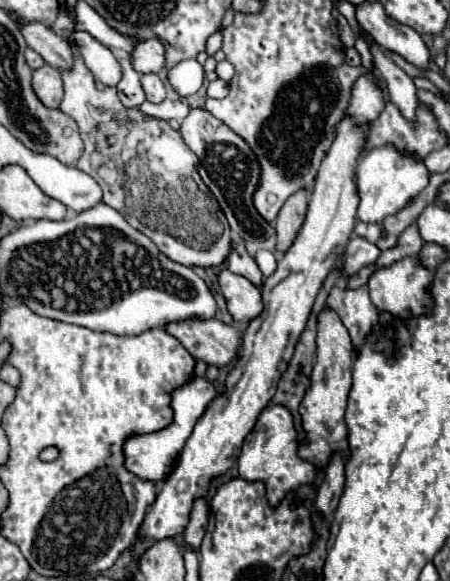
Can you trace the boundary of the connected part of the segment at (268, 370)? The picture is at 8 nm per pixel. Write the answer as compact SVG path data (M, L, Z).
M366 71L354 81L346 115L342 121L336 123L336 139L324 155L320 171L316 175L304 225L290 249L278 261L278 269L264 279L264 311L254 317L244 329L242 349L238 353L234 369L226 377L224 393L218 395L198 419L192 435L188 437L180 453L176 469L172 471L172 475L168 475L168 479L164 479L152 511L144 517L144 523L140 527L144 539L136 545L134 559L138 559L154 541L182 535L184 527L188 525L192 501L206 495L212 477L226 473L238 461L246 437L252 433L264 407L272 401L278 381L286 371L294 355L294 347L306 327L312 303L324 279L334 269L338 257L344 255L354 231L356 211L360 205L356 189L356 165L366 147L368 127L380 117L386 105L386 91L380 87L380 81L382 79L376 71Z

